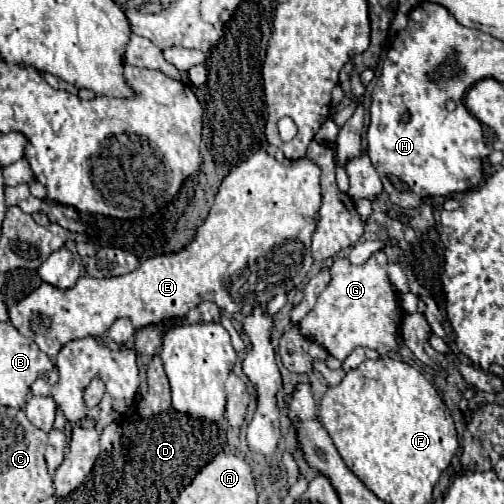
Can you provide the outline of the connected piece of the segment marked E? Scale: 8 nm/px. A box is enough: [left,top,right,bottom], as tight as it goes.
[10,151,320,357]

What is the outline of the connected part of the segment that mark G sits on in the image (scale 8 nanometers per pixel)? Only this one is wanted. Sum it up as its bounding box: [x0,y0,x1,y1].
[300,251,402,361]

